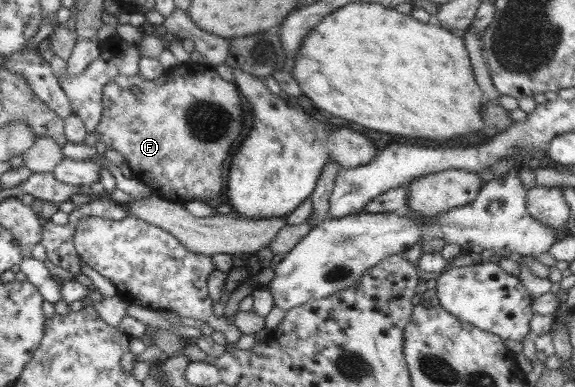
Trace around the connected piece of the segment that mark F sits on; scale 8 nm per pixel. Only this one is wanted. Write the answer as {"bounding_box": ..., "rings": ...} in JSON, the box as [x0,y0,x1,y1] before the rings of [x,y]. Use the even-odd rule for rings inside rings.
{"bounding_box":[94,60,244,203],"rings":[[[190,60],[164,70],[164,77],[167,78],[164,85],[156,85],[153,80],[145,79],[139,74],[133,77],[114,77],[104,87],[102,120],[96,126],[94,134],[106,147],[119,151],[131,167],[134,177],[152,189],[155,195],[174,203],[216,198],[222,191],[224,159],[230,155],[230,145],[238,141],[244,129],[240,92],[233,82],[219,77],[214,67]],[[132,86],[139,88],[144,95],[136,99],[131,94]]]}

